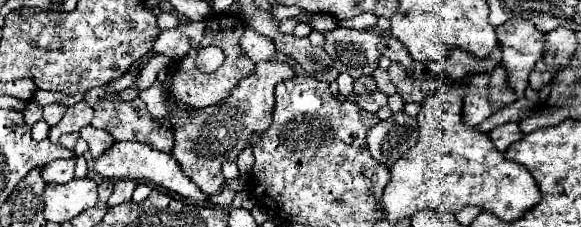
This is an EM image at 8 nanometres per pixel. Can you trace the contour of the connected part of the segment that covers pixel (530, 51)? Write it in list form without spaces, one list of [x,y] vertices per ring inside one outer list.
[[[512,20],[512,22],[504,22],[504,26],[498,26],[496,36],[502,48],[500,64],[508,70],[508,84],[512,86],[512,90],[516,90],[516,98],[522,100],[524,90],[528,88],[528,74],[534,68],[536,60],[542,58],[542,36],[544,34],[538,32],[528,20]]]

